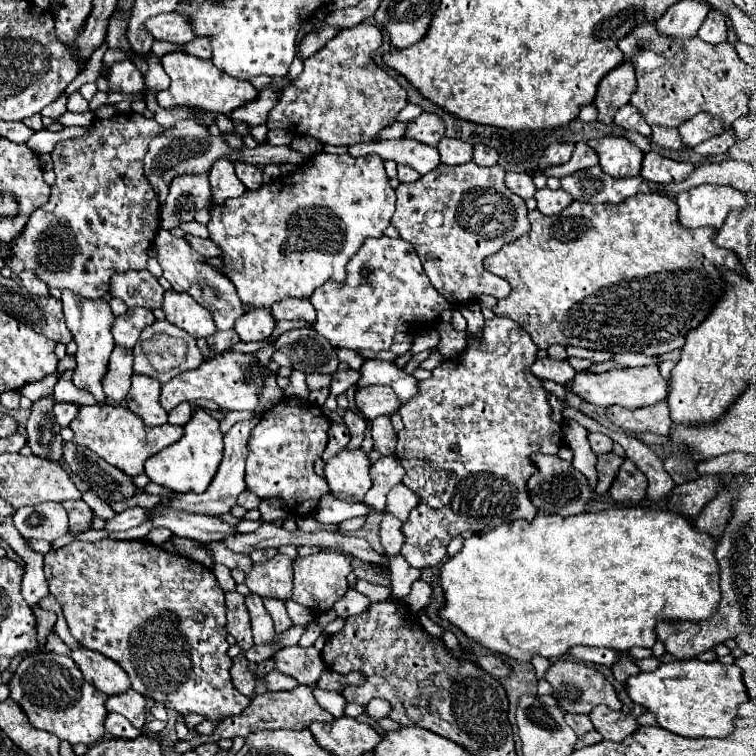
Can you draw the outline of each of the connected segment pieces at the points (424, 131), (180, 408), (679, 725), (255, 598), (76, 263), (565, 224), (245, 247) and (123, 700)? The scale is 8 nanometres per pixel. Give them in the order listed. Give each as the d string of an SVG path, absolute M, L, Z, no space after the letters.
M421 113L417 119L407 123L407 129L405 129L403 137L415 139L415 141L431 145L431 147L437 147L439 139L443 137L443 129L445 129L445 125L437 115Z
M183 401L175 409L169 411L169 423L185 425L189 419L191 419L191 405L189 405L189 401Z
M685 659L663 663L651 673L637 673L627 679L627 695L631 701L643 705L649 713L655 715L657 725L681 735L681 737L727 737L733 731L733 719L737 717L737 705L749 699L747 687L743 683L743 673L737 665L723 665L719 661L703 663L699 659Z
M249 593L245 597L245 605L251 615L251 631L253 631L255 645L269 643L275 637L275 629L273 629L273 619L263 605L263 599L255 593Z
M129 111L115 113L109 119L95 119L87 135L59 141L51 151L57 179L51 187L49 203L31 213L29 225L11 243L13 257L5 259L5 265L9 265L15 275L29 269L49 287L69 289L87 299L101 299L109 291L113 273L147 269L147 251L159 231L159 201L143 175L143 155L147 153L151 137L161 131L163 127L155 119Z
M637 193L635 197L619 203L619 205L591 205L591 203L581 203L573 201L571 207L567 207L563 213L547 217L539 213L537 209L529 213L531 221L531 233L503 245L503 249L491 257L485 259L485 269L493 275L503 277L511 285L511 293L505 299L499 299L497 305L493 307L493 313L499 317L509 317L515 323L519 323L535 341L539 349L549 349L551 345L559 343L563 347L573 345L573 347L585 347L585 349L595 349L595 351L611 351L611 353L645 353L645 355L663 355L673 349L681 349L685 343L685 335L695 329L707 313L713 309L713 305L719 301L723 293L723 277L715 275L717 267L725 267L737 273L743 273L743 265L739 257L729 251L721 249L713 243L715 229L713 227L699 227L699 229L685 229L677 225L677 205L671 197L663 197L659 193Z
M317 153L311 159L307 159L303 165L297 167L297 171L293 175L281 175L275 181L263 185L257 191L245 191L241 197L229 199L225 201L227 205L213 209L211 213L211 221L207 223L207 229L211 233L211 239L221 247L223 251L223 261L225 267L221 269L237 287L239 299L243 303L251 303L253 307L271 307L273 303L287 299L287 297L299 297L299 299L307 299L319 285L323 285L327 279L333 279L337 283L341 283L347 275L345 265L351 259L351 255L355 255L355 251L363 245L363 241L367 237L383 237L383 229L391 225L391 217L395 213L395 191L389 185L389 179L385 175L385 167L383 167L383 159L379 155L367 155L367 157L351 157L351 155L331 155L331 153Z
M127 689L117 695L107 697L107 711L121 713L123 717L129 719L131 725L141 729L145 725L145 697L135 693L133 689Z

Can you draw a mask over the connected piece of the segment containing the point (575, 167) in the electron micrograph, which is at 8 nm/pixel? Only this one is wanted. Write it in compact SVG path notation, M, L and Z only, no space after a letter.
M575 143L575 151L571 155L571 159L563 165L557 165L557 167L551 167L551 169L537 169L537 173L543 173L545 177L567 177L567 175L573 175L575 171L581 171L581 169L587 169L587 167L593 167L597 165L599 159L595 155L595 151L585 143Z

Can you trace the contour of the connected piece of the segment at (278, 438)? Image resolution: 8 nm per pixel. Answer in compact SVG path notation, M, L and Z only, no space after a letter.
M285 397L271 407L263 415L261 423L251 431L247 441L247 491L261 499L279 497L293 515L311 515L319 499L329 493L327 481L313 473L313 461L325 451L327 445L327 429L329 421L323 417L321 409L311 405L307 399Z

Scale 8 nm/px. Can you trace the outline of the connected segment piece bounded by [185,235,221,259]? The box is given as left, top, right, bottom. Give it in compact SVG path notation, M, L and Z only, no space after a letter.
M185 235L185 239L191 243L191 247L193 247L195 251L199 251L201 255L205 255L207 259L211 259L211 257L221 257L219 247L217 247L211 239L201 239L201 237L193 237L193 235Z

